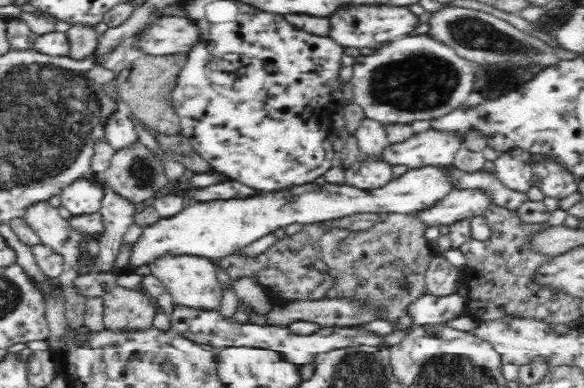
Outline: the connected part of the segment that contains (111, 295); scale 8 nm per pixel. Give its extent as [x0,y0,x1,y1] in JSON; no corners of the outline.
[103,286,157,328]

